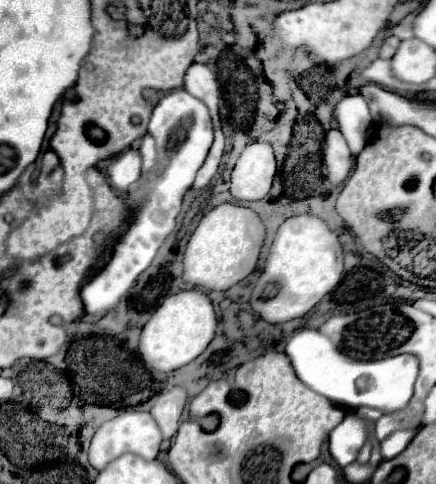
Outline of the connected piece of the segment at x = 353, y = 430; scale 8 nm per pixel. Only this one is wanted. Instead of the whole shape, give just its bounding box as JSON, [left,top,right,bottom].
[329,413,369,467]

